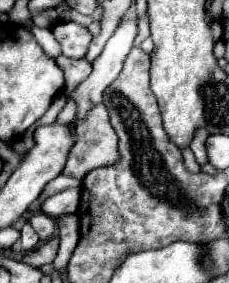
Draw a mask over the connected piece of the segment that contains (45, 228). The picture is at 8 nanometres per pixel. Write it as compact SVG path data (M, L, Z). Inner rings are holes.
M36 212L30 216L30 224L40 236L40 240L50 240L56 234L56 220L46 216L44 212Z

